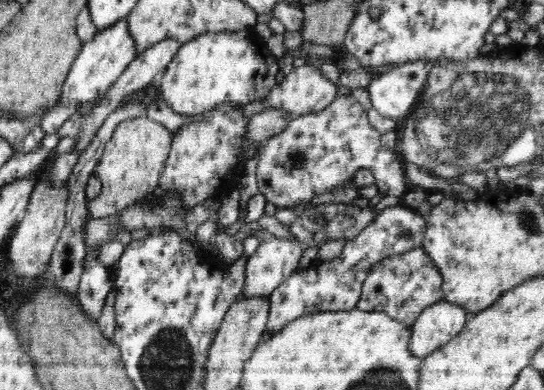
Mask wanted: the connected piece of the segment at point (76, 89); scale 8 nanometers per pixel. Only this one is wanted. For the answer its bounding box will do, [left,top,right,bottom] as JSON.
[39,17,137,134]

